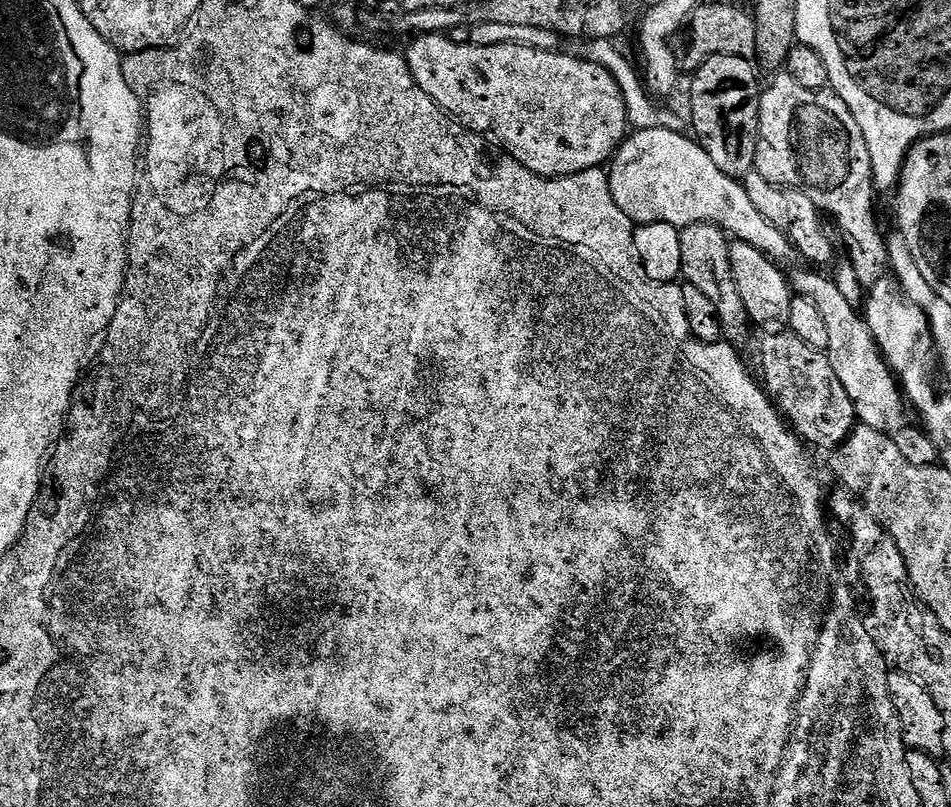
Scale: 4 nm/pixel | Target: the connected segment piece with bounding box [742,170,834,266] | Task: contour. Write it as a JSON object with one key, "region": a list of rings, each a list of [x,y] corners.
{"region":[[[755,170],[747,172],[742,178],[742,183],[750,202],[754,202],[758,209],[758,214],[762,214],[762,218],[766,218],[770,226],[787,236],[797,257],[809,260],[812,263],[809,265],[812,266],[828,266],[833,263],[832,240],[824,233],[825,221],[822,219],[822,213],[814,206],[814,202],[810,202],[810,198],[806,198],[806,194],[802,194],[797,188],[780,188],[777,184],[771,184]]]}

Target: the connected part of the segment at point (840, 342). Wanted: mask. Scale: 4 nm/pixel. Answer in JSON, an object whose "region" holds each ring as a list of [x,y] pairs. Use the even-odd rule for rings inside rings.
{"region":[[[819,271],[791,273],[790,283],[793,293],[805,296],[814,306],[818,306],[818,314],[826,321],[826,334],[830,337],[828,357],[830,366],[834,366],[834,374],[838,374],[838,382],[850,394],[850,402],[854,402],[854,410],[859,423],[870,426],[879,432],[891,433],[901,427],[905,403],[902,401],[902,389],[888,367],[876,340],[870,334],[858,308],[846,300],[846,294],[838,290],[838,286],[827,275],[819,276]]]}

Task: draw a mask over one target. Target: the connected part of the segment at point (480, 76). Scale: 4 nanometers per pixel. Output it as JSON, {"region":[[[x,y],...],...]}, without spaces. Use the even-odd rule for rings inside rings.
{"region":[[[420,34],[413,39],[416,41],[409,46],[408,52],[406,51],[406,59],[410,66],[410,74],[414,74],[414,82],[418,82],[418,86],[422,90],[426,90],[426,94],[430,94],[432,101],[441,110],[447,112],[449,116],[463,124],[469,132],[488,134],[488,131],[492,131],[493,137],[491,136],[491,139],[501,149],[506,150],[509,156],[513,156],[519,164],[526,166],[526,170],[530,170],[534,174],[545,178],[555,178],[558,176],[573,176],[582,170],[599,168],[611,161],[620,145],[624,143],[626,137],[629,135],[628,111],[626,110],[626,102],[622,98],[622,90],[618,86],[616,79],[601,64],[596,64],[593,60],[587,58],[579,60],[576,56],[563,56],[563,51],[560,50],[531,48],[525,44],[478,46],[471,42],[459,44],[458,41],[452,39],[456,38],[449,38],[444,34]]]}

